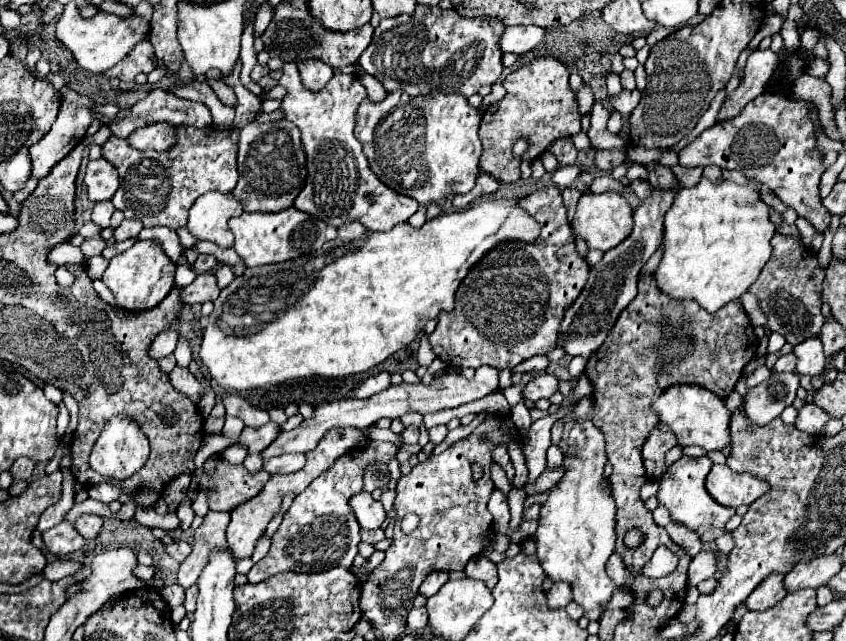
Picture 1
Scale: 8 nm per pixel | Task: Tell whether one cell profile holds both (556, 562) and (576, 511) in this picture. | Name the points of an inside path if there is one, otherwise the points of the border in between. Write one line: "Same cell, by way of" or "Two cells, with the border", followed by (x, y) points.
Same cell, by way of (570, 540)

